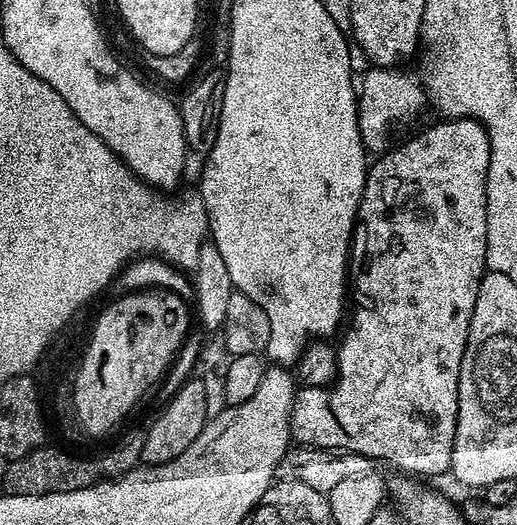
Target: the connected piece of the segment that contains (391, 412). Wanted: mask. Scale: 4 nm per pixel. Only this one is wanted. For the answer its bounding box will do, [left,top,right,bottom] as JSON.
[289,118,491,478]

